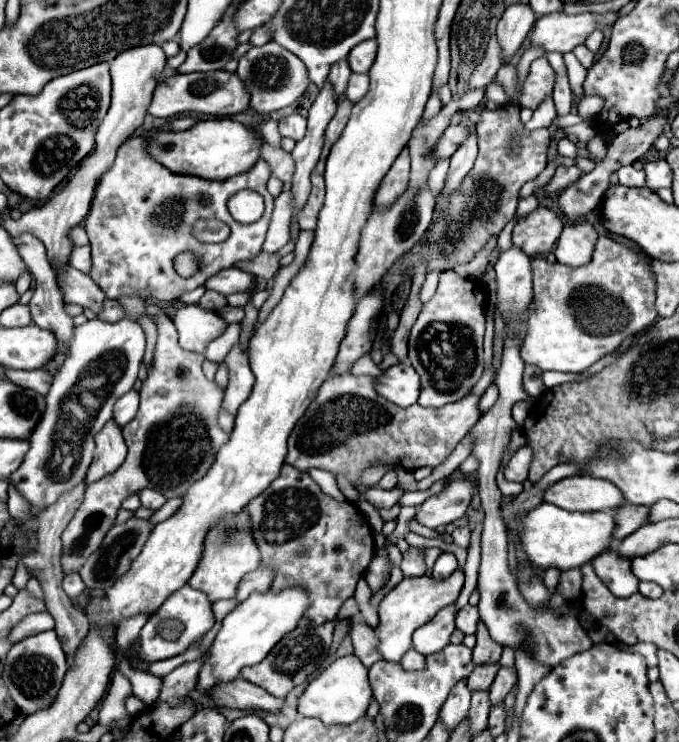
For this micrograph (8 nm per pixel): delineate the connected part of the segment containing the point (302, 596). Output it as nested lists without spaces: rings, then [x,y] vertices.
[[[286,589],[284,593],[256,593],[250,595],[244,603],[240,603],[232,613],[222,621],[222,629],[218,631],[214,643],[208,649],[208,657],[198,673],[196,689],[200,693],[208,693],[218,683],[228,683],[240,675],[244,667],[252,667],[260,663],[268,651],[284,637],[284,633],[292,631],[304,609],[308,607],[308,595],[302,589]]]

